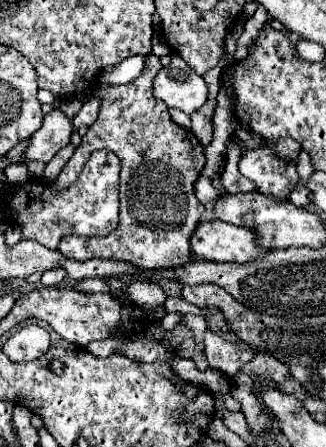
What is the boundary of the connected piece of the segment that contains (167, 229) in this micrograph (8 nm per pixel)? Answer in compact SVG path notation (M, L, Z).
M148 54L146 68L134 82L124 86L100 86L96 90L102 98L100 114L82 136L80 146L56 178L54 188L60 192L66 190L66 186L72 186L90 154L100 148L110 148L122 162L120 224L108 236L64 236L58 250L66 258L124 260L144 272L178 268L192 260L190 238L204 212L204 206L194 192L194 182L206 164L204 146L190 130L174 124L168 106L154 96L152 82L160 70L162 64L158 56Z

